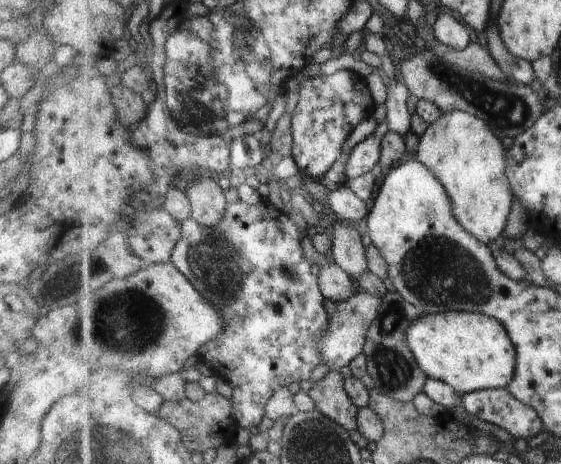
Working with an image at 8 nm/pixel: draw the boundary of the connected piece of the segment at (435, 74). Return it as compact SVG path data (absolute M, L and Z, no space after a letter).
M421 45L417 52L403 62L403 77L409 89L419 100L435 102L443 114L462 110L484 119L501 139L518 138L528 132L544 114L545 107L540 94L530 85L512 84L482 74L471 74L466 68L438 58L428 46Z

